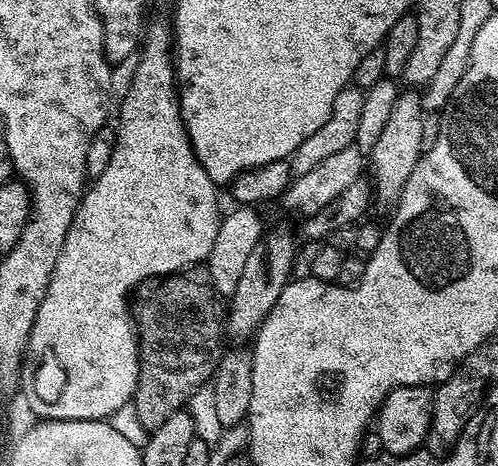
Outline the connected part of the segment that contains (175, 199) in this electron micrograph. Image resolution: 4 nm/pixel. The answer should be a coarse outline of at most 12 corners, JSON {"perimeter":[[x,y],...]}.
{"perimeter":[[145,25],[112,158],[82,193],[30,344],[53,419],[133,401],[126,295],[201,265],[219,189]]}

